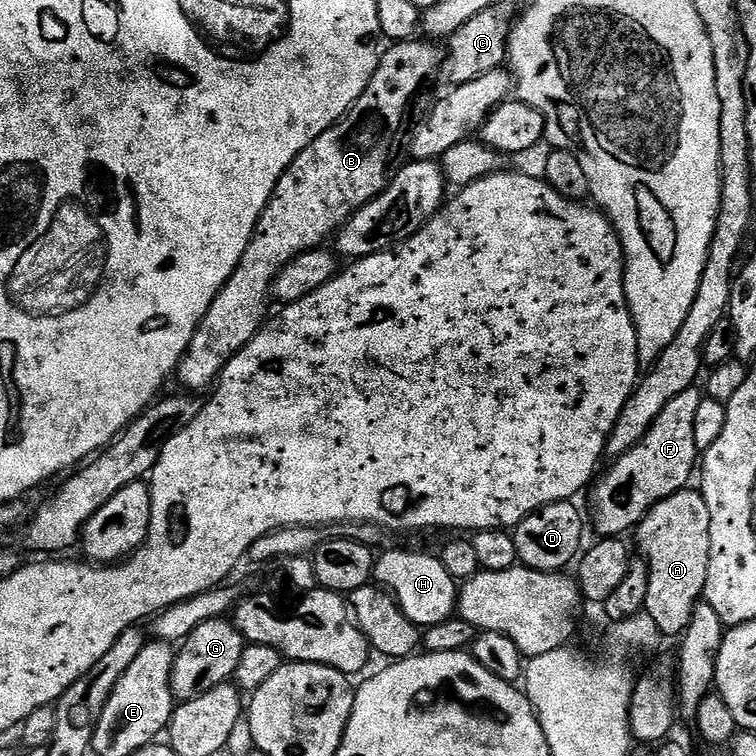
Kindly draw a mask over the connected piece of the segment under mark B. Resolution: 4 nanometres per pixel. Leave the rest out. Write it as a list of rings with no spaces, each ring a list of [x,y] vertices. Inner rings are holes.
[[[420,38],[396,42],[389,48],[392,49],[389,52],[387,49],[381,55],[380,65],[374,70],[374,78],[370,78],[358,102],[354,102],[351,110],[337,124],[332,124],[330,130],[310,142],[310,146],[306,146],[306,150],[302,150],[288,171],[282,174],[270,202],[264,207],[264,213],[256,224],[252,240],[246,246],[246,254],[242,254],[242,262],[238,262],[226,286],[214,298],[210,310],[206,310],[186,354],[180,359],[180,367],[174,376],[177,381],[180,379],[180,384],[184,387],[181,389],[200,394],[203,388],[211,389],[215,385],[221,370],[230,362],[234,353],[242,351],[260,333],[260,329],[265,327],[272,283],[276,281],[278,273],[298,254],[321,247],[328,235],[329,239],[339,232],[341,224],[347,222],[359,208],[378,198],[386,186],[390,186],[392,179],[409,159],[412,135],[416,133],[416,125],[424,119],[426,109],[433,103],[432,83],[439,76],[441,79],[446,52],[439,43],[425,42]]]

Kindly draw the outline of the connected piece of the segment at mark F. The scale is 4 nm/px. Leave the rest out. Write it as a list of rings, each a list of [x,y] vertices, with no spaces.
[[[693,386],[684,391],[650,426],[646,438],[634,450],[630,450],[625,456],[615,457],[611,461],[612,465],[608,468],[608,473],[604,477],[601,475],[595,481],[592,492],[592,516],[596,519],[596,528],[600,531],[599,535],[604,538],[620,538],[637,527],[644,515],[658,502],[670,498],[670,494],[683,492],[689,487],[688,479],[693,479],[694,473],[698,468],[698,453],[694,442],[694,418],[698,411],[698,402],[702,399],[702,392],[699,387]]]

